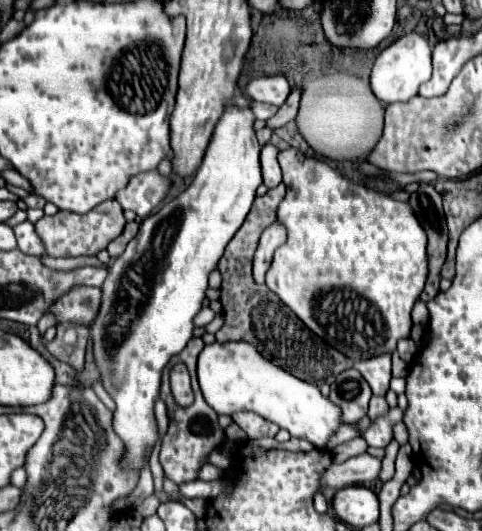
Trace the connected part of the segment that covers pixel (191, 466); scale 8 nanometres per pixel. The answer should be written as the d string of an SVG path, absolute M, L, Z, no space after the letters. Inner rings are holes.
M194 337L190 341L190 345L180 353L172 357L168 365L162 372L162 383L160 387L160 398L166 404L168 410L168 417L170 417L170 427L162 439L162 449L160 449L160 463L164 467L164 473L176 483L186 483L186 481L194 481L196 479L196 473L198 469L204 465L206 457L210 455L212 449L218 447L224 431L218 427L218 415L216 411L210 409L210 405L204 401L202 392L199 387L197 372L196 372L196 357L200 355L202 349L204 349L205 343L200 337ZM177 363L184 363L188 367L188 373L191 377L191 385L194 392L194 403L188 405L188 407L178 407L174 403L174 397L172 397L170 387L170 370Z

